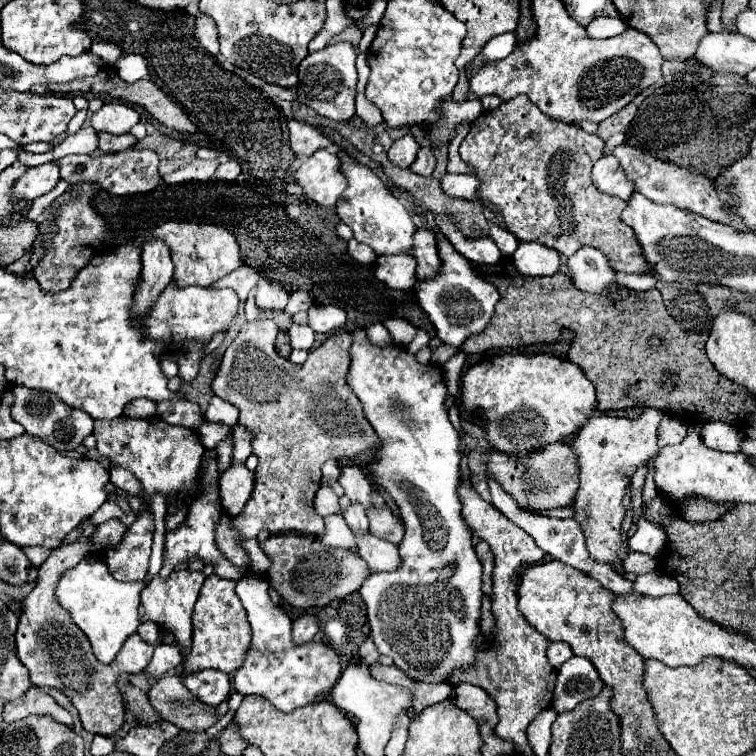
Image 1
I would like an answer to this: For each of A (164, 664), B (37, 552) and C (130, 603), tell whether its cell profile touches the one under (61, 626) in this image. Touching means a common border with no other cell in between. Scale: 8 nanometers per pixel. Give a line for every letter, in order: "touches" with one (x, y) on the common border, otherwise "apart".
A: touches (150, 659)
B: touches (47, 558)
C: touches (80, 627)

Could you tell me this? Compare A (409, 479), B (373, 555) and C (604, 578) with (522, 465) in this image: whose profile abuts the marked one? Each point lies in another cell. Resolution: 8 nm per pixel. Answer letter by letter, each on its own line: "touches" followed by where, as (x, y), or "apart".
A: apart
B: apart
C: touches (512, 497)

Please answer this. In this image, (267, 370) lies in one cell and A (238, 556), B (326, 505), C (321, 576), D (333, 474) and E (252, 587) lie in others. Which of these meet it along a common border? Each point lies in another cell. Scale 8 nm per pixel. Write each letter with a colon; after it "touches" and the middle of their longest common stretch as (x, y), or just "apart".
A: touches (239, 544)
B: touches (314, 505)
C: touches (295, 532)
D: touches (323, 464)
E: touches (256, 574)

